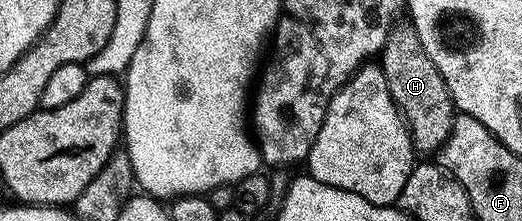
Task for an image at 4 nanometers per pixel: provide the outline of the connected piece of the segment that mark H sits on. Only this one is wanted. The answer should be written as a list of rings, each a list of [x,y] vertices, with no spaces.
[[[399,22],[392,28],[381,53],[381,67],[389,94],[407,125],[416,153],[438,153],[445,138],[449,138],[457,109],[445,86],[445,78],[441,78],[429,54],[425,54],[425,46],[421,46],[421,38],[417,38],[417,30],[410,22]]]

